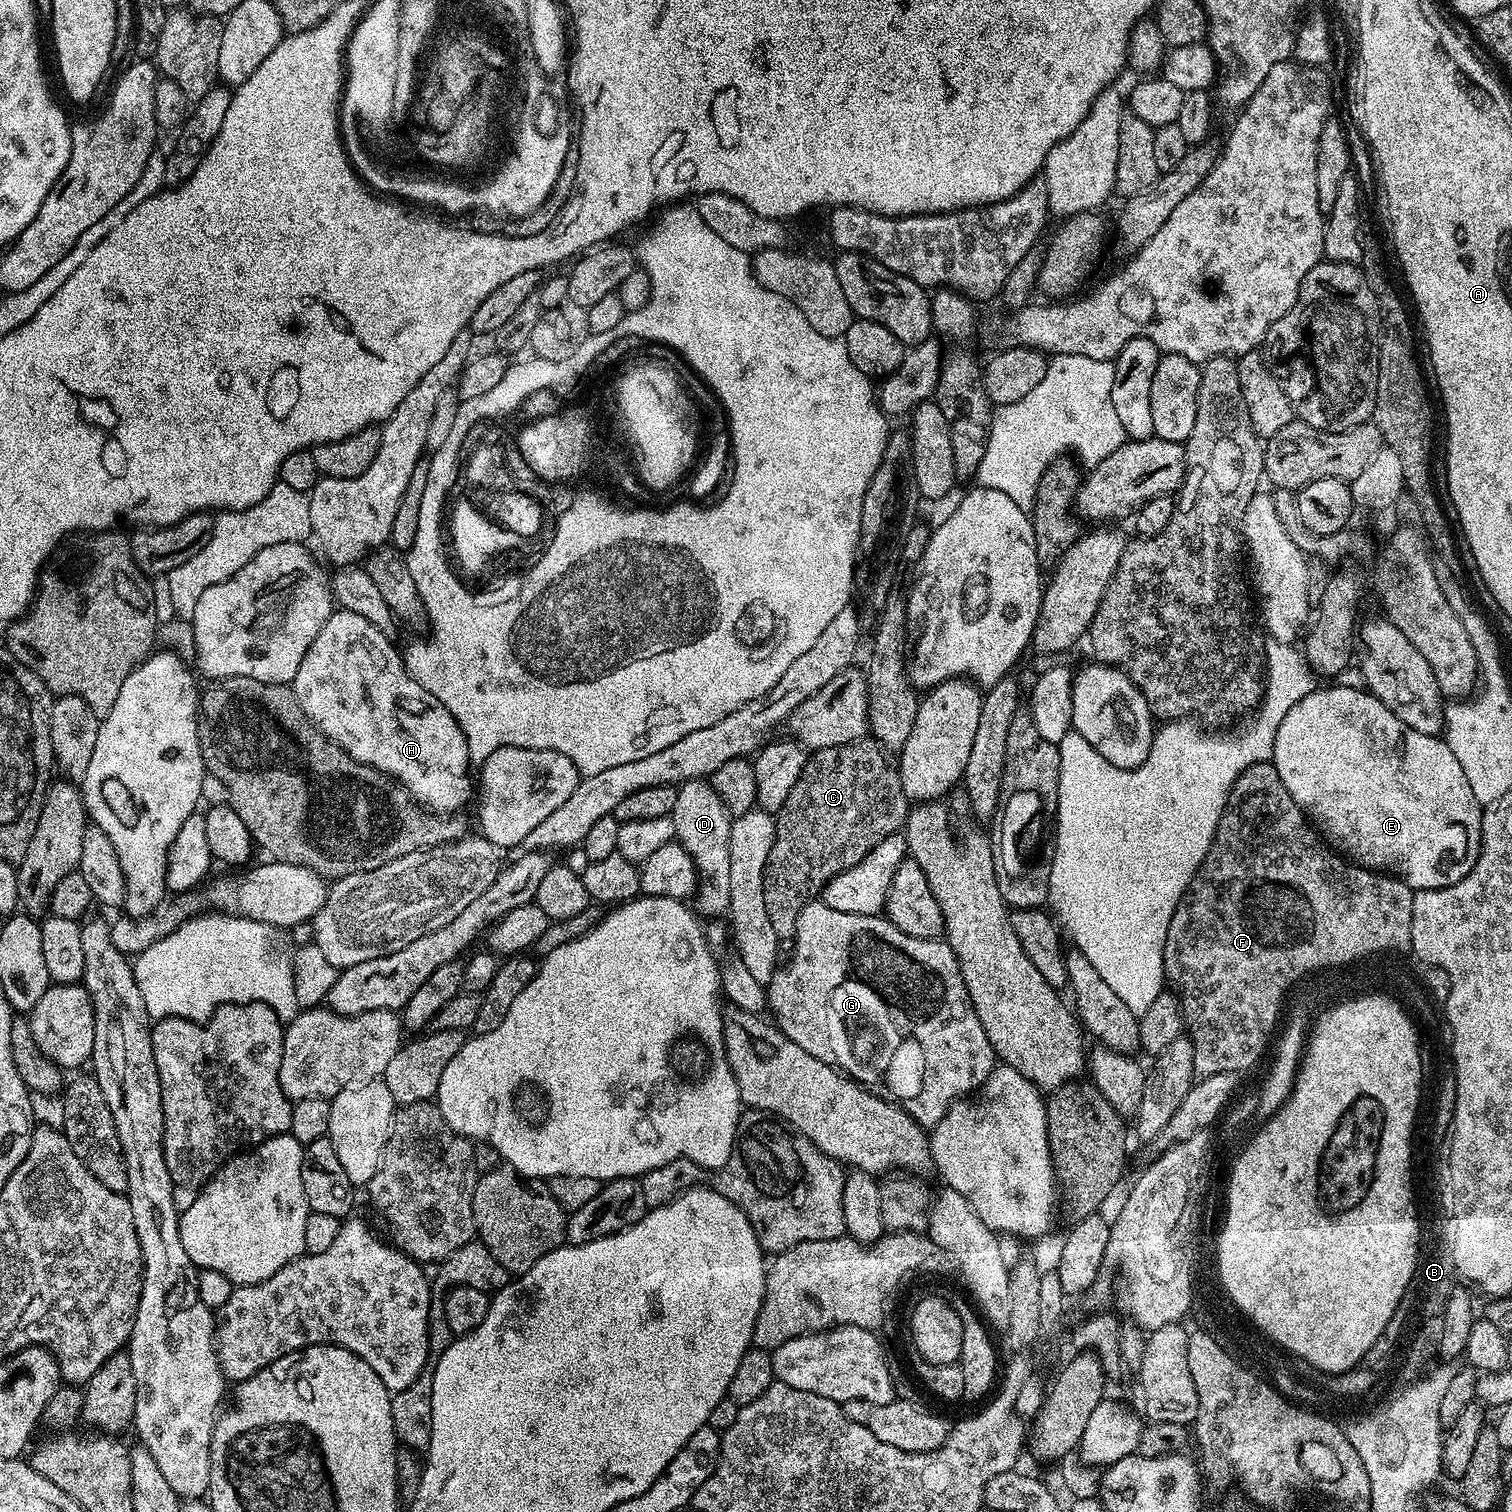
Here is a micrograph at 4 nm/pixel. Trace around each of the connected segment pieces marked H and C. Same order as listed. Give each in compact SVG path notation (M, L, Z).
M343 610L333 611L332 617L326 622L326 626L322 626L322 630L318 630L318 638L314 638L314 642L310 642L310 650L306 650L306 654L302 658L302 666L298 666L298 674L291 682L292 693L296 696L296 701L302 706L302 710L306 714L306 718L310 718L313 726L320 731L327 740L333 740L342 750L346 750L346 754L350 754L350 758L354 758L360 764L368 764L371 768L376 768L379 772L385 772L387 776L392 777L398 784L402 784L404 789L412 795L412 799L420 805L421 808L435 812L437 814L456 814L461 811L460 808L468 799L474 796L474 780L468 777L468 764L470 765L470 757L468 754L468 743L462 734L462 730L458 726L458 722L450 714L450 710L446 710L446 706L442 706L442 702L438 702L432 697L420 683L409 674L407 668L404 667L404 658L401 649L386 638L386 634L382 634L382 630L378 630L378 626L370 626L370 622L366 622L366 618L362 618L362 614L354 614Z
M871 738L818 748L809 755L798 782L794 782L794 790L790 790L786 802L782 802L779 812L775 813L776 841L770 846L770 858L766 858L764 871L766 918L770 918L770 926L774 926L774 934L781 942L795 941L798 914L810 900L823 893L824 887L838 873L858 866L882 838L897 835L903 829L910 801L902 790L899 767L888 760L891 760L889 753Z

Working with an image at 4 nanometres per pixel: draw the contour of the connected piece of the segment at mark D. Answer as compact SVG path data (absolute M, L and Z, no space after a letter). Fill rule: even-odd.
M688 780L676 791L671 820L677 843L680 843L695 863L701 882L694 897L694 911L697 916L720 916L732 906L730 898L729 838L732 829L732 815L714 791L709 781Z

